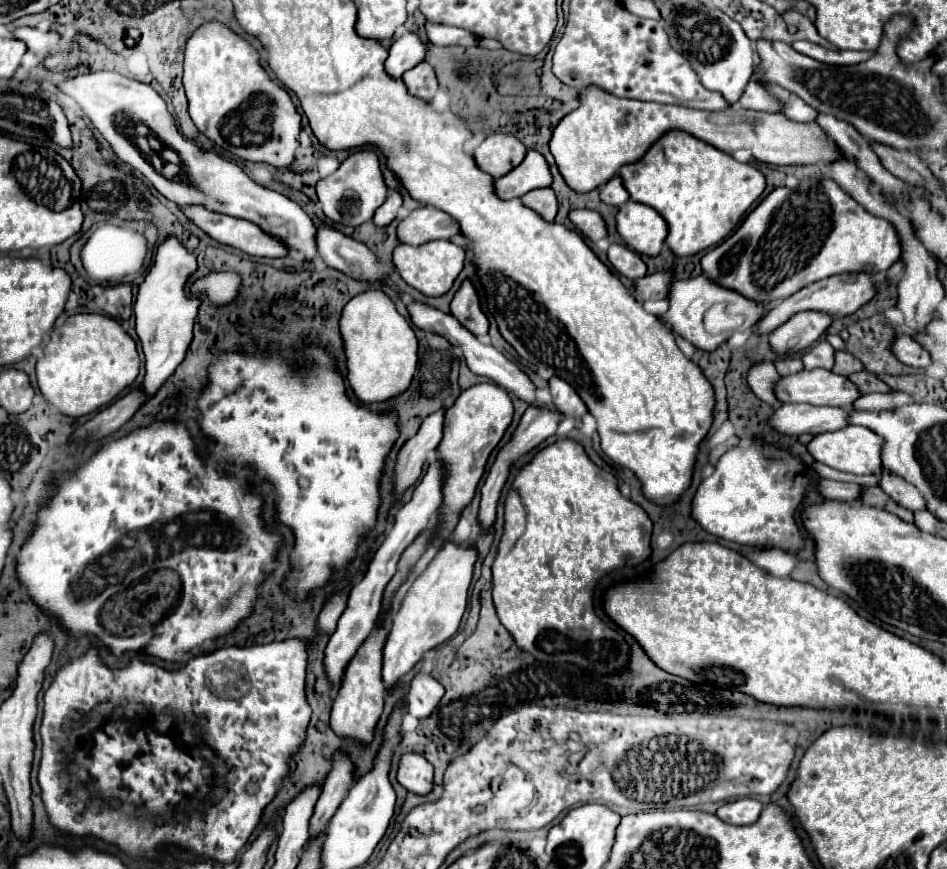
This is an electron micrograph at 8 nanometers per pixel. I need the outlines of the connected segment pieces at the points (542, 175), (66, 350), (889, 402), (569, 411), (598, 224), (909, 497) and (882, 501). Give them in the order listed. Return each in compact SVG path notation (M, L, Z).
M528 150L520 166L516 166L512 172L496 180L496 190L500 198L510 200L510 198L520 198L530 190L544 188L550 184L552 184L552 174L550 174L548 162L544 160L540 152Z
M74 314L66 318L64 324L52 330L48 344L44 346L44 356L36 364L36 376L38 376L38 388L42 396L52 406L56 406L66 416L78 418L116 400L118 394L124 388L128 388L138 376L138 366L140 366L140 358L134 340L114 318L102 314Z
M890 392L890 394L866 394L860 396L854 406L858 406L860 410L884 410L884 408L896 408L896 396L898 392Z
M552 376L548 380L548 386L552 392L552 402L554 402L556 410L560 410L564 416L578 416L580 418L588 412L582 398L576 394L576 390L568 382L564 382L562 378Z
M586 208L584 210L572 210L570 212L570 220L592 242L598 242L600 238L608 236L606 222L604 222L604 218L598 212L592 212L592 210L586 210Z
M882 468L878 472L878 486L894 500L898 502L900 506L912 510L912 512L918 512L918 510L924 510L926 508L926 502L924 502L924 496L912 486L908 484L904 478L888 472L886 468Z
M866 486L866 492L862 496L862 502L866 506L874 506L874 508L882 508L882 510L888 510L886 504L888 504L888 496L878 488L878 486Z

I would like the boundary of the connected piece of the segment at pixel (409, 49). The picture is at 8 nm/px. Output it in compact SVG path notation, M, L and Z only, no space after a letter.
M406 32L400 38L396 38L390 46L390 56L386 60L386 72L392 78L402 78L402 74L416 66L416 62L422 62L426 54L424 42L414 34Z

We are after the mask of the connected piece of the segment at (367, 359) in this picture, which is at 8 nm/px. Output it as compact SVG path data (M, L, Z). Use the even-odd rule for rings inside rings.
M370 290L352 298L342 310L340 336L346 356L346 378L360 402L380 404L408 390L416 372L418 342L412 326L396 312L384 292Z

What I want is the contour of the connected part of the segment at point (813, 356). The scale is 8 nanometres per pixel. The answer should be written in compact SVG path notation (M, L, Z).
M822 340L810 352L806 352L802 356L802 362L804 362L804 368L808 368L808 370L812 370L812 368L832 370L832 366L834 366L834 348L826 340Z

